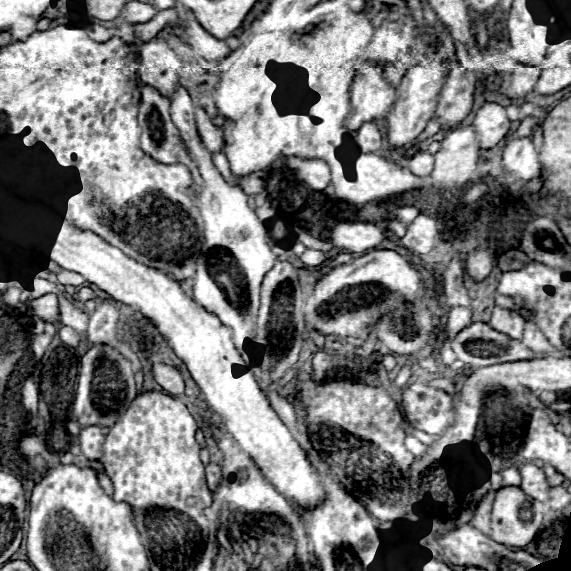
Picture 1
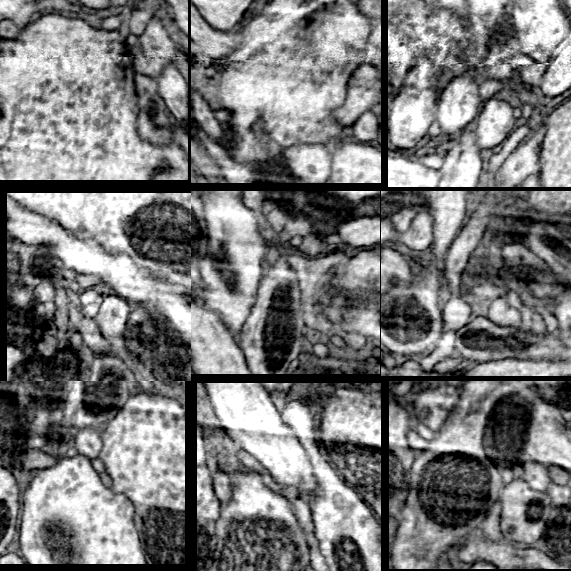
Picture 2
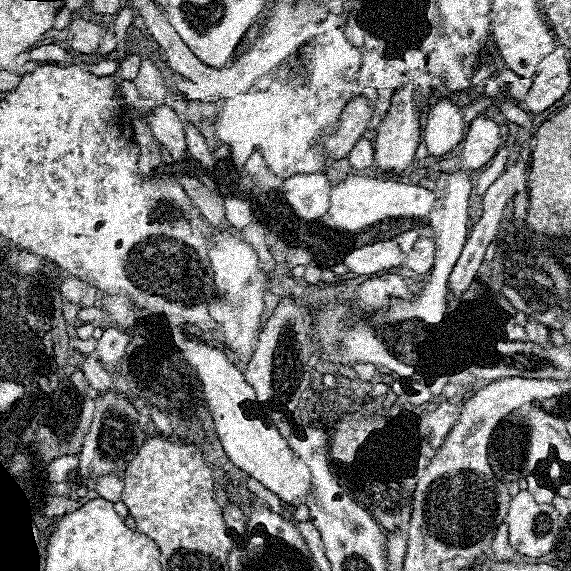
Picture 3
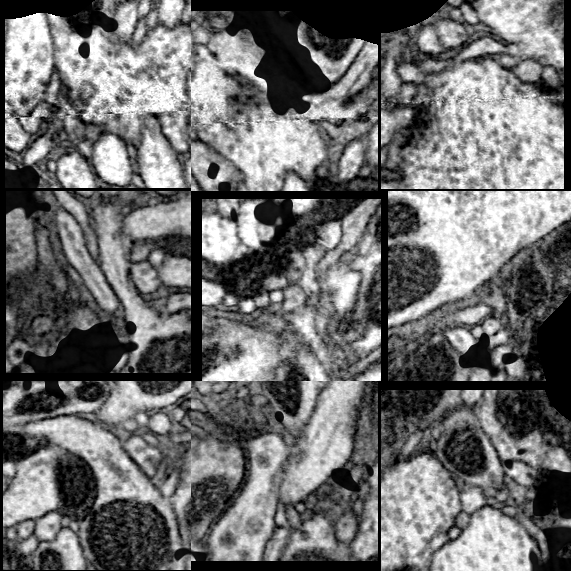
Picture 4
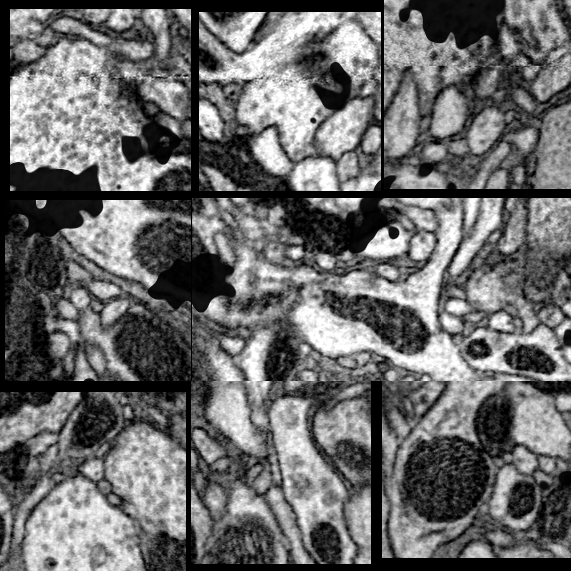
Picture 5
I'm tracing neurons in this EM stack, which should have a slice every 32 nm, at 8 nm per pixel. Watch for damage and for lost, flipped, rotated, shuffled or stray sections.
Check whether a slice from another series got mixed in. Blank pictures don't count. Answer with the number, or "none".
none

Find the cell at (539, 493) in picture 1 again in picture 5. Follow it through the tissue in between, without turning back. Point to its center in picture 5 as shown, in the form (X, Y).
(527, 461)

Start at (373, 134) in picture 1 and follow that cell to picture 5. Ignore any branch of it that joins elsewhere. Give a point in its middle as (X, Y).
(373, 137)

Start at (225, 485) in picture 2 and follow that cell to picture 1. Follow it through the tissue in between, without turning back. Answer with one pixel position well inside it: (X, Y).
(214, 473)

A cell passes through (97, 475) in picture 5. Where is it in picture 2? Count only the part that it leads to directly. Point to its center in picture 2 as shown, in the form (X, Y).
(88, 442)

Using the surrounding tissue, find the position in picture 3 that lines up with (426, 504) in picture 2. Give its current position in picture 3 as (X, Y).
(434, 523)

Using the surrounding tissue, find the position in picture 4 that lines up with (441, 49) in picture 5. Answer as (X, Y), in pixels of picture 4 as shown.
(117, 96)

